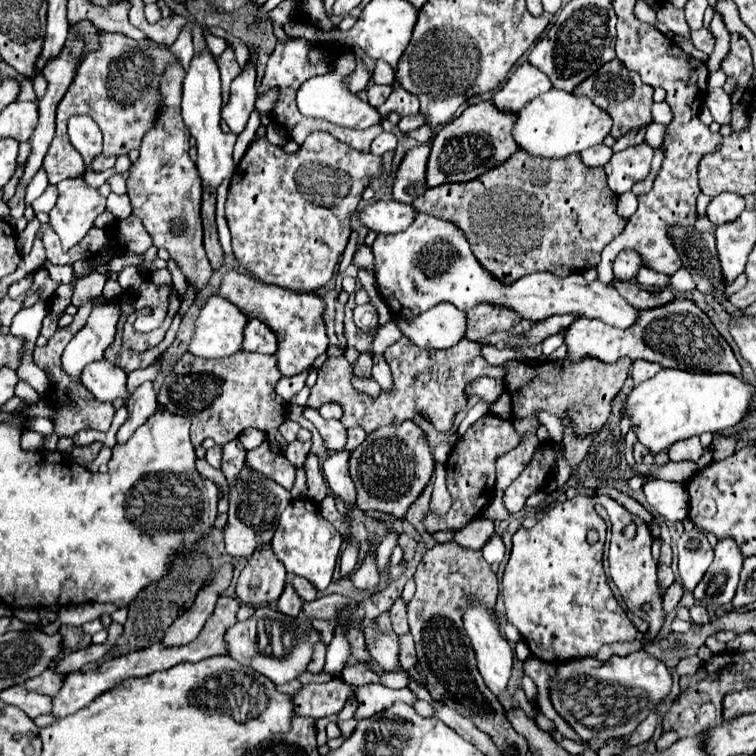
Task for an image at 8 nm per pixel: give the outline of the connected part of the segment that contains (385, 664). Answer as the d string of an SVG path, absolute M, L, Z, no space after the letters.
M371 622L363 632L365 632L365 642L367 648L371 648L373 660L385 670L385 672L401 672L401 662L399 662L399 640L397 634L383 634L381 638L375 636L375 622Z

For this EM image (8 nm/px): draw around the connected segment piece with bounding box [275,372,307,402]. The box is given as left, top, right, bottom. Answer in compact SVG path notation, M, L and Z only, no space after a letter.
M307 372L297 374L297 376L293 376L293 378L281 378L281 380L277 382L277 386L275 386L275 392L277 392L283 400L291 402L291 398L305 386L305 378L307 378Z

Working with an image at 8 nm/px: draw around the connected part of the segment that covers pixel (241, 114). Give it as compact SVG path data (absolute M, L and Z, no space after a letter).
M255 58L243 68L243 72L231 84L231 100L221 110L221 118L227 122L233 134L241 134L249 120L249 114L255 106L257 90L255 90Z

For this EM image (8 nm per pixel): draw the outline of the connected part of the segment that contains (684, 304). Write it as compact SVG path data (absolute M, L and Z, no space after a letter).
M675 298L663 308L639 310L637 322L627 330L611 328L603 324L603 320L579 316L575 318L575 324L567 328L565 344L569 346L571 360L595 356L603 362L615 362L623 356L629 356L631 360L643 358L657 362L663 368L679 368L687 372L729 372L741 376L741 366L731 346L717 332L711 318L691 298Z

